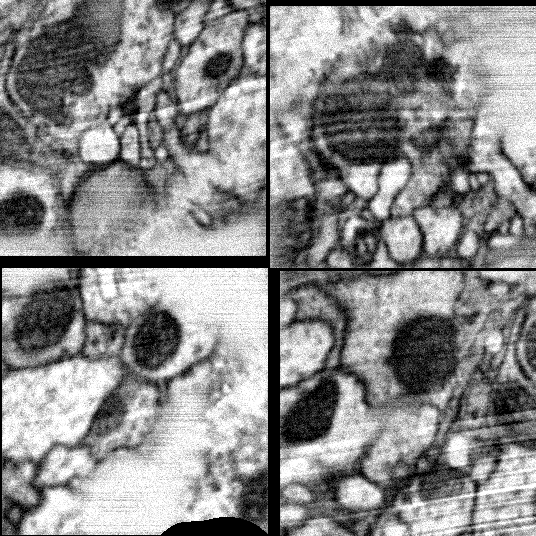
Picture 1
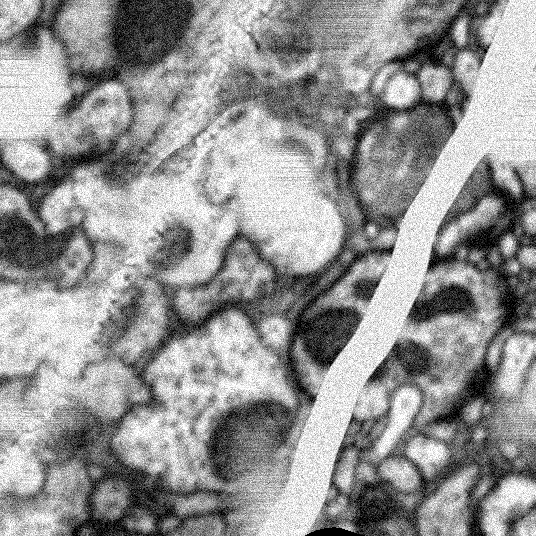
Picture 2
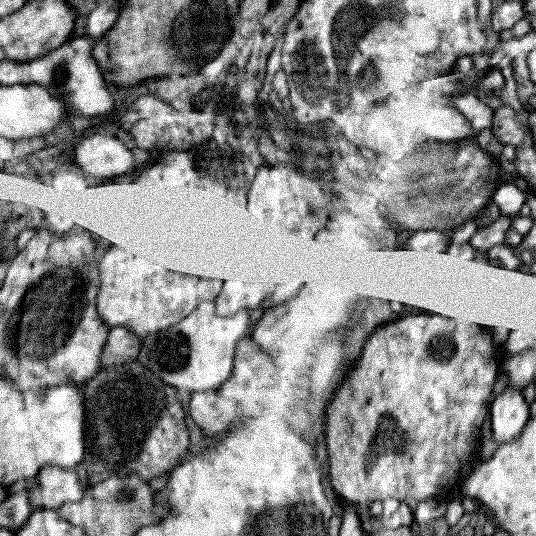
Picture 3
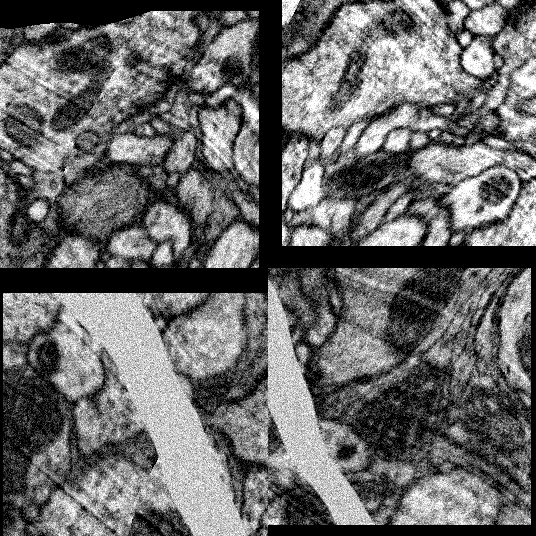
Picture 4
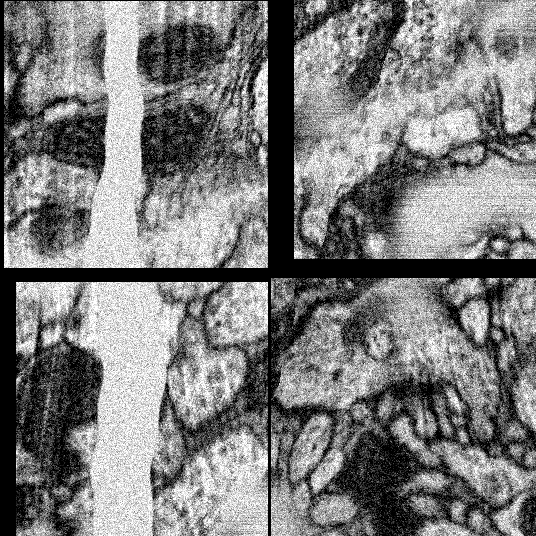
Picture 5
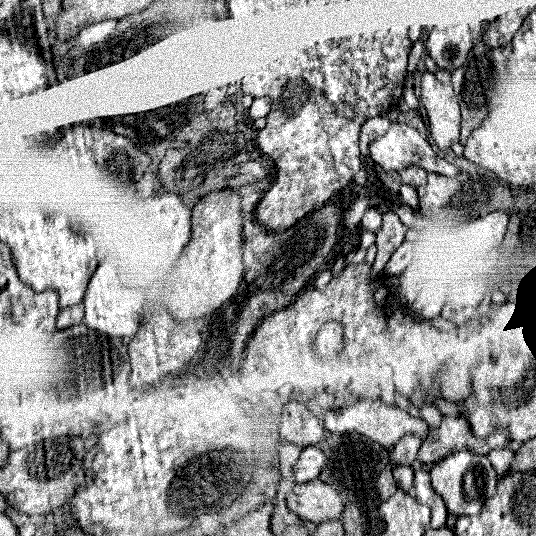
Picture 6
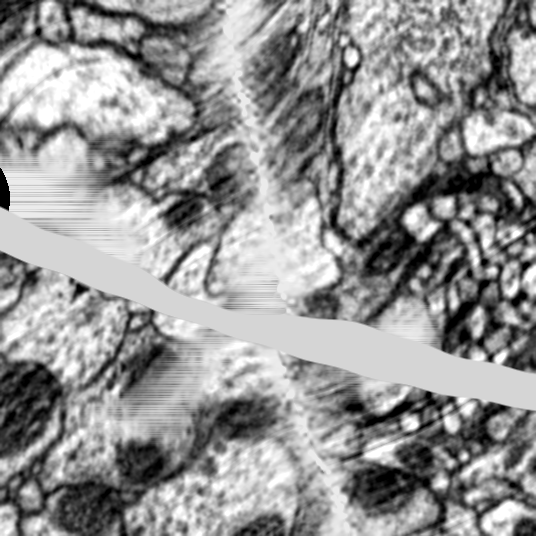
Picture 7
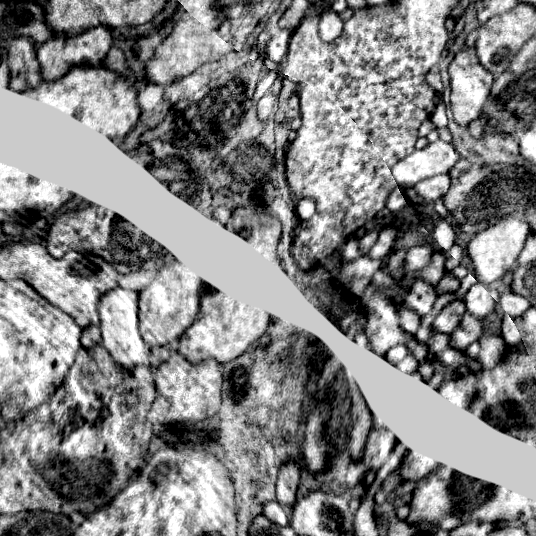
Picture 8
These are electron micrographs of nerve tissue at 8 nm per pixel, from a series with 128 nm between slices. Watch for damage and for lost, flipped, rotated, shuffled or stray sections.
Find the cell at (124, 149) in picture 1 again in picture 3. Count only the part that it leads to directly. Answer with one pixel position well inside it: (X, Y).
(480, 115)

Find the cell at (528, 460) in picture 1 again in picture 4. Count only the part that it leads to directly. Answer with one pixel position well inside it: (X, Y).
(453, 510)

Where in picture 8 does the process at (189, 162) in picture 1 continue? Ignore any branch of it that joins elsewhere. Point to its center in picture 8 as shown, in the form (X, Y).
(471, 84)

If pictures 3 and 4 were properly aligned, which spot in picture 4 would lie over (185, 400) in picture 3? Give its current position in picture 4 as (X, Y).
(68, 420)

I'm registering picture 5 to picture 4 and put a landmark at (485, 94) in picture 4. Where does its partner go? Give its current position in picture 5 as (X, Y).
(497, 385)

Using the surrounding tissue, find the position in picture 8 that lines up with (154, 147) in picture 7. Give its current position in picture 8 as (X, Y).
(50, 220)

